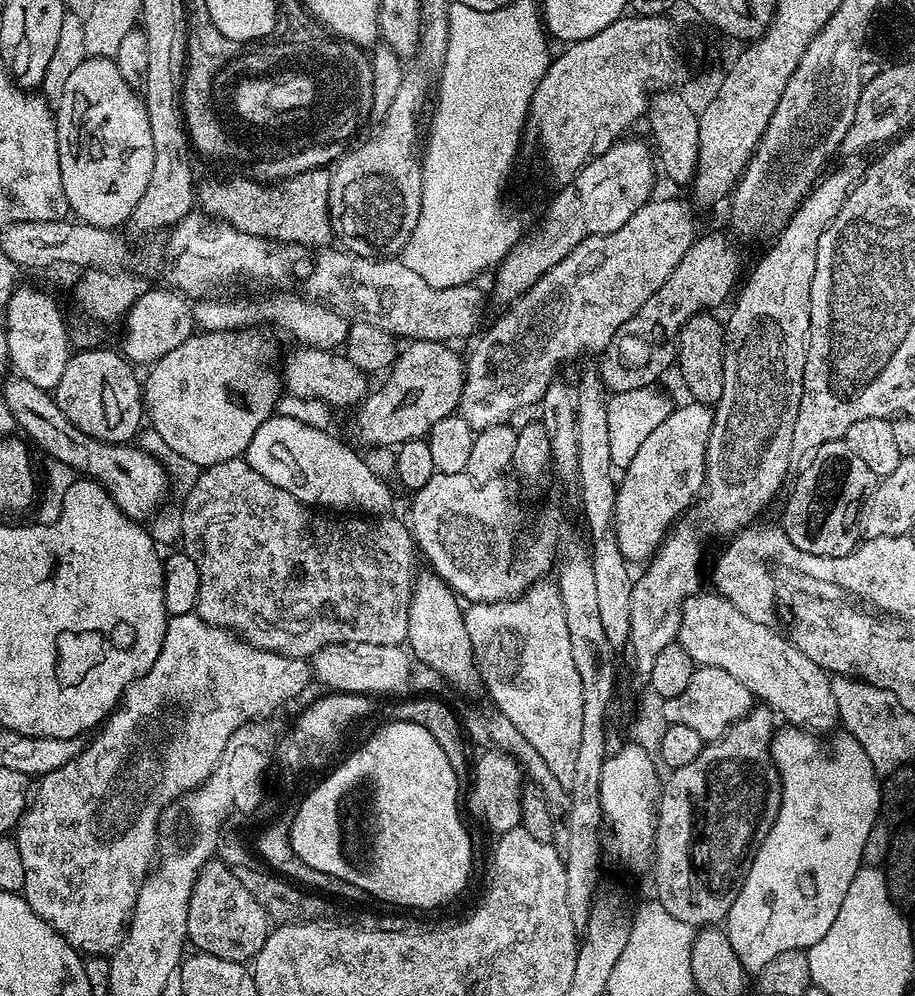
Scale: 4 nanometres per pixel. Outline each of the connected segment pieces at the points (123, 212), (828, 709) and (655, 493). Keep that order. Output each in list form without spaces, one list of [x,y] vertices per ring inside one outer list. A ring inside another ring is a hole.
[[[92,56],[81,62],[74,74],[70,74],[54,115],[58,166],[62,170],[62,190],[68,199],[69,209],[77,212],[75,215],[85,224],[115,230],[120,228],[119,224],[127,225],[154,171],[154,134],[150,132],[148,107],[137,89],[119,72],[115,59]]]
[[[701,590],[684,601],[680,610],[678,643],[687,650],[697,666],[726,670],[726,674],[738,678],[738,682],[742,682],[742,686],[746,686],[757,701],[763,702],[789,725],[817,730],[816,728],[828,728],[832,723],[837,723],[836,699],[832,693],[833,681],[829,673],[819,668],[810,658],[806,658],[806,654],[802,654],[802,650],[798,650],[798,646],[794,646],[783,631],[762,622],[754,622],[754,618],[746,618],[746,614],[738,610],[738,606],[734,606],[719,592]]]
[[[687,402],[681,408],[673,407],[668,417],[646,437],[646,442],[638,446],[638,454],[623,469],[616,486],[616,501],[612,510],[612,530],[616,535],[618,550],[628,562],[647,561],[660,547],[666,533],[677,523],[680,511],[691,505],[701,495],[704,488],[704,463],[706,446],[712,429],[713,409],[707,404]]]

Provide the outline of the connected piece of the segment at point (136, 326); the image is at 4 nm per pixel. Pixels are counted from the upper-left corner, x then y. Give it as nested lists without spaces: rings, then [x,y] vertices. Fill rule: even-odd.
[[[149,287],[123,321],[124,348],[122,352],[133,365],[151,366],[161,360],[174,346],[180,346],[186,338],[194,335],[194,321],[189,301],[179,291],[167,292],[164,288]]]

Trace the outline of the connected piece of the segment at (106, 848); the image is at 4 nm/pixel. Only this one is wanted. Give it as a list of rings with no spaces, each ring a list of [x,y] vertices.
[[[195,612],[171,617],[162,642],[162,650],[158,654],[158,658],[154,658],[154,666],[150,666],[147,674],[139,676],[125,690],[122,697],[123,703],[109,715],[107,720],[103,721],[98,732],[100,737],[93,744],[91,741],[82,750],[82,754],[78,754],[78,758],[74,758],[66,766],[39,777],[37,784],[40,785],[37,788],[35,785],[34,799],[25,807],[24,815],[16,821],[14,839],[18,846],[18,852],[22,854],[22,866],[26,869],[26,882],[22,895],[30,911],[37,918],[43,920],[47,927],[53,928],[69,946],[81,954],[89,952],[92,956],[100,956],[103,952],[105,954],[115,952],[116,947],[124,938],[132,908],[136,905],[139,888],[154,864],[154,849],[151,842],[156,839],[156,831],[152,829],[152,822],[155,819],[157,807],[167,797],[172,797],[173,793],[176,793],[176,789],[188,788],[188,785],[193,784],[193,781],[197,781],[198,778],[208,773],[208,768],[211,768],[213,760],[221,759],[227,740],[239,727],[263,717],[263,712],[268,712],[271,708],[276,708],[279,704],[294,699],[307,686],[308,680],[310,684],[312,679],[312,670],[307,659],[298,656],[283,656],[277,652],[267,652],[261,648],[255,648],[247,640],[237,638],[233,633],[223,628],[216,628],[213,624],[206,623]]]

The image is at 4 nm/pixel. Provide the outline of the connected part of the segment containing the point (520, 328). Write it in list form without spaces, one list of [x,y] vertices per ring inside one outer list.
[[[653,198],[632,215],[630,222],[626,222],[626,226],[622,226],[619,230],[614,230],[614,234],[587,236],[582,242],[578,242],[578,246],[574,246],[574,250],[570,250],[570,254],[566,254],[566,258],[562,258],[562,262],[550,266],[550,270],[546,270],[546,274],[542,274],[542,278],[538,282],[534,282],[534,286],[529,292],[524,293],[523,296],[517,296],[515,300],[511,301],[511,303],[505,307],[508,309],[489,326],[488,333],[473,346],[472,353],[467,353],[466,363],[464,365],[464,385],[462,386],[462,394],[460,395],[458,415],[460,415],[473,430],[479,430],[511,421],[513,419],[511,416],[514,415],[515,412],[520,412],[523,408],[530,407],[531,404],[534,404],[534,406],[539,405],[543,396],[546,394],[547,388],[557,379],[558,374],[556,374],[556,371],[558,371],[567,360],[574,359],[579,352],[594,352],[594,354],[600,354],[611,339],[614,338],[615,332],[639,310],[642,304],[646,302],[668,278],[670,278],[671,272],[678,266],[683,255],[690,250],[692,241],[695,240],[697,236],[698,230],[696,230],[696,224],[692,221],[692,216],[688,213],[686,205],[679,204],[676,200],[659,200],[659,198]]]

